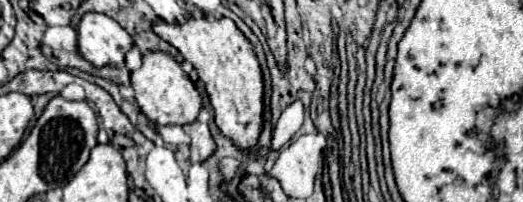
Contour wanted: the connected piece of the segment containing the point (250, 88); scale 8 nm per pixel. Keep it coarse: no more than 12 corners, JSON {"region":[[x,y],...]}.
{"region":[[231,18],[157,20],[195,66],[219,130],[255,146],[263,76]]}

